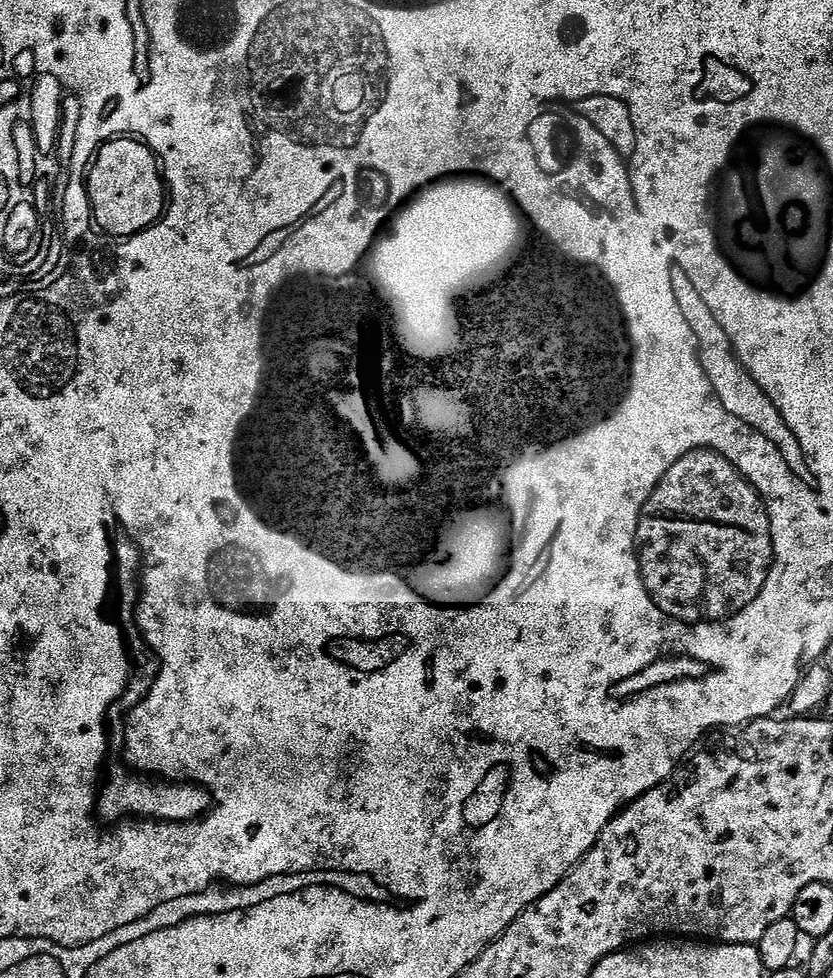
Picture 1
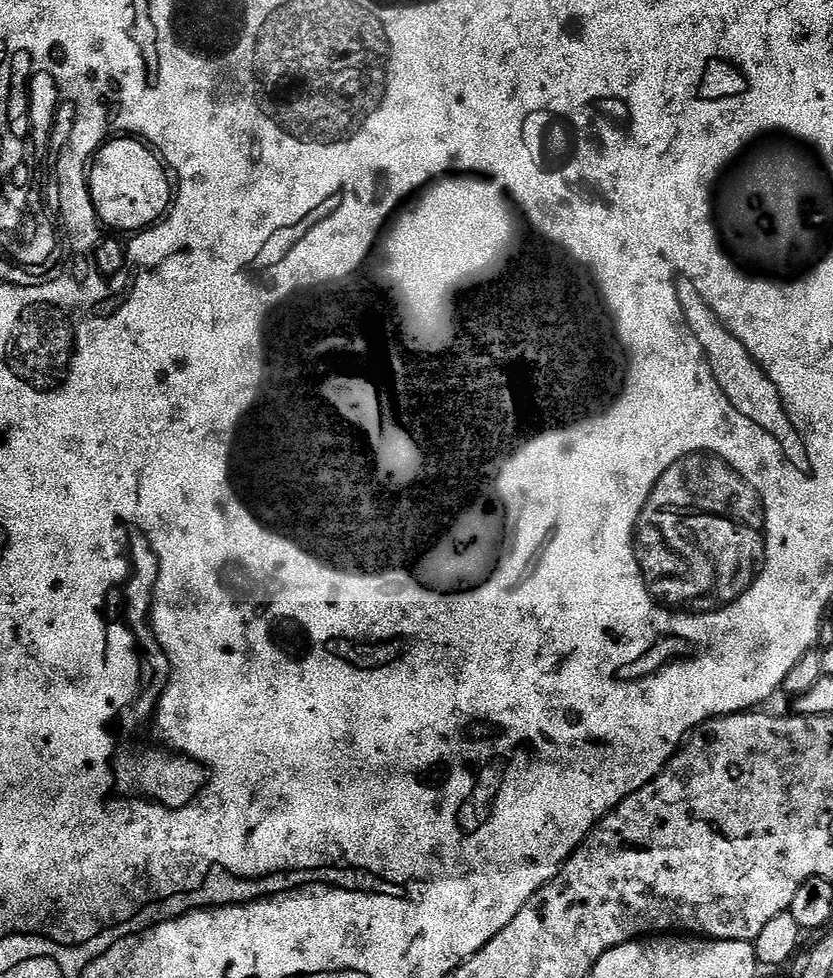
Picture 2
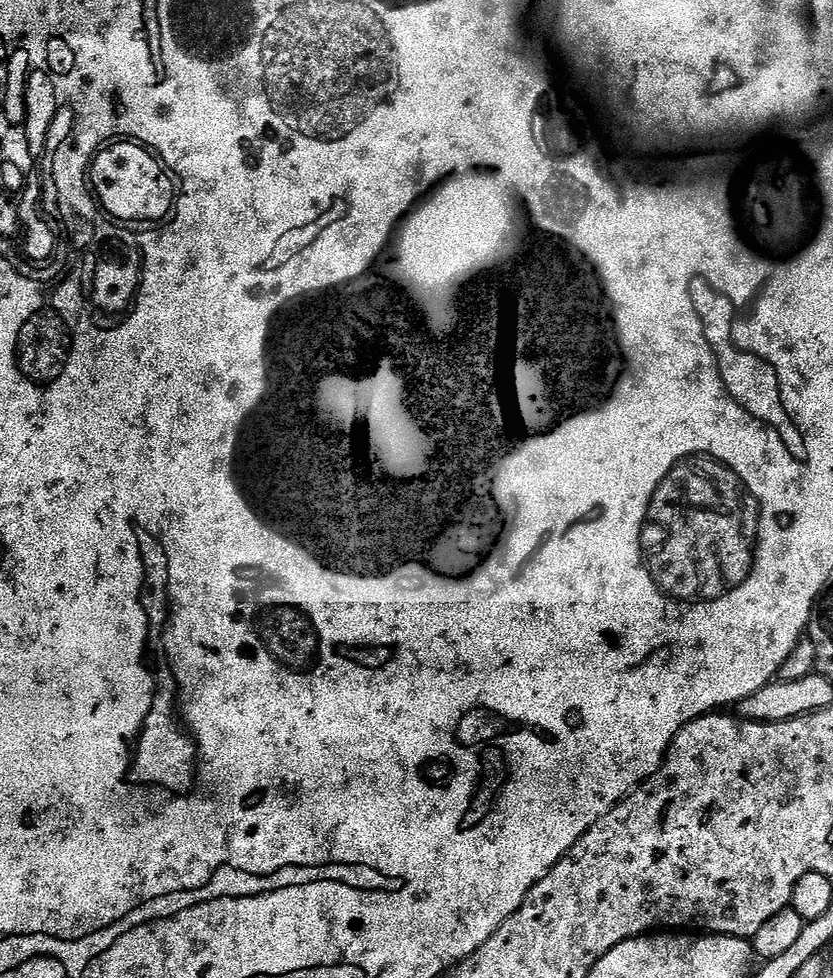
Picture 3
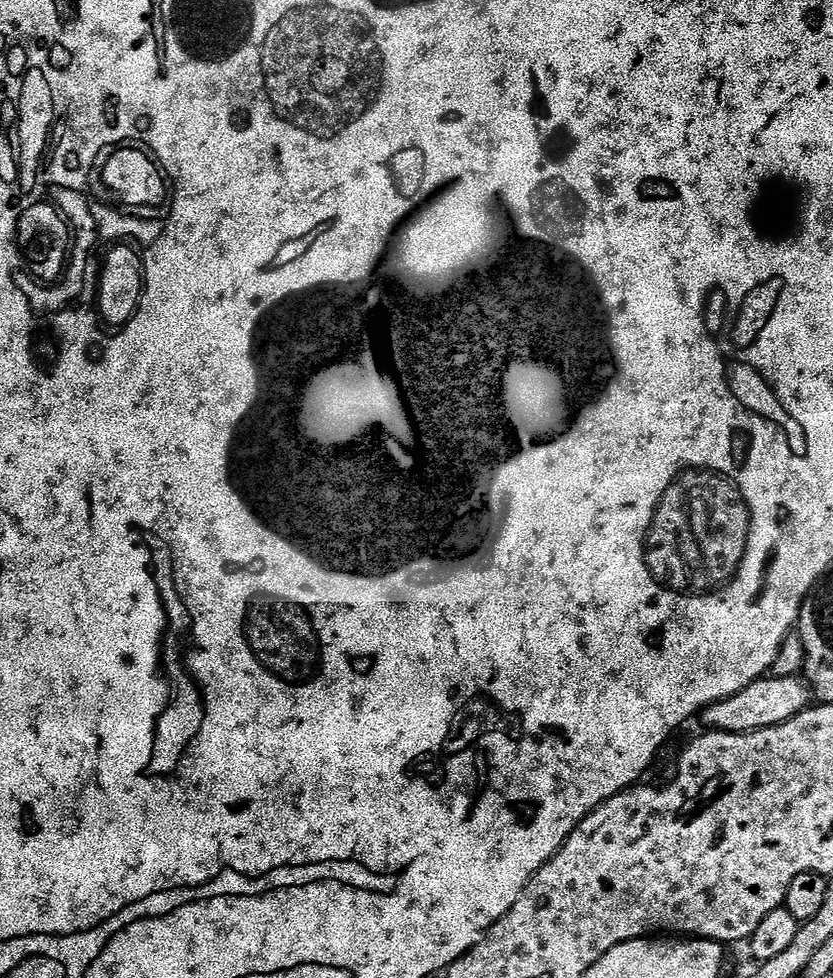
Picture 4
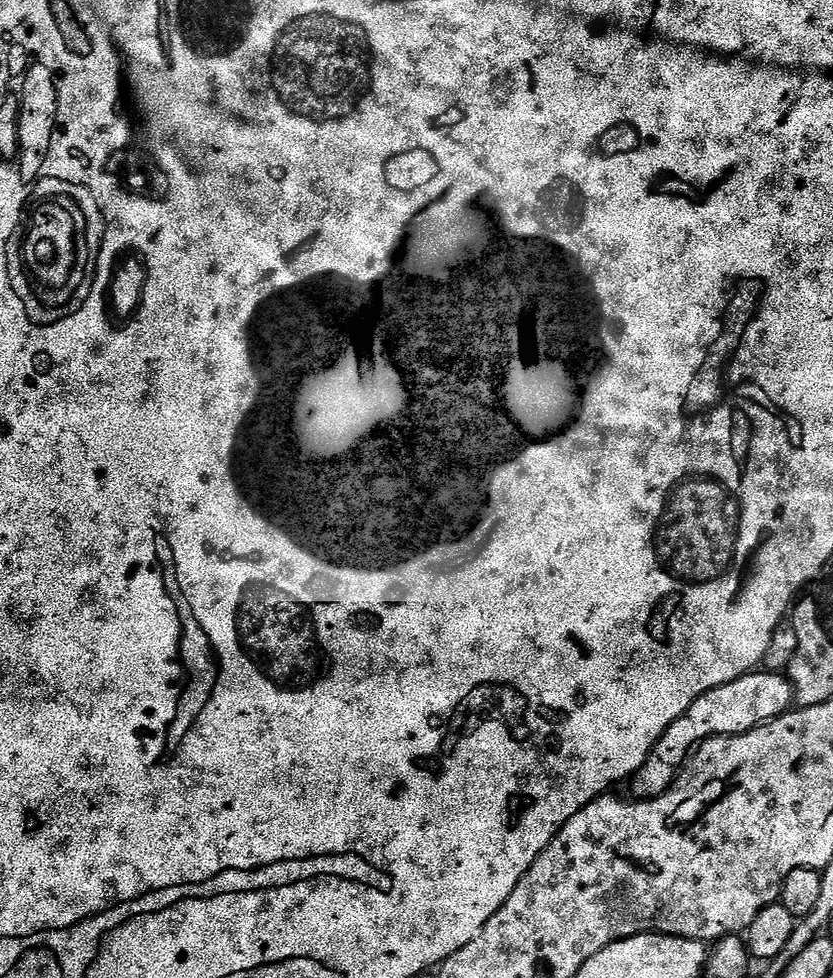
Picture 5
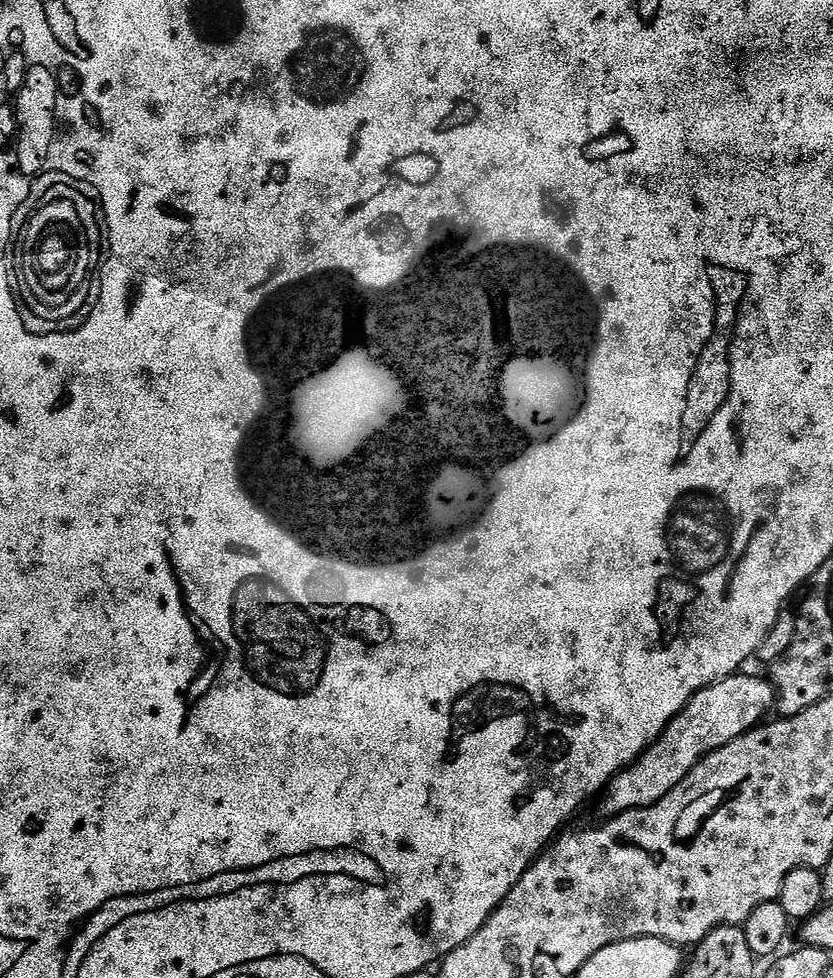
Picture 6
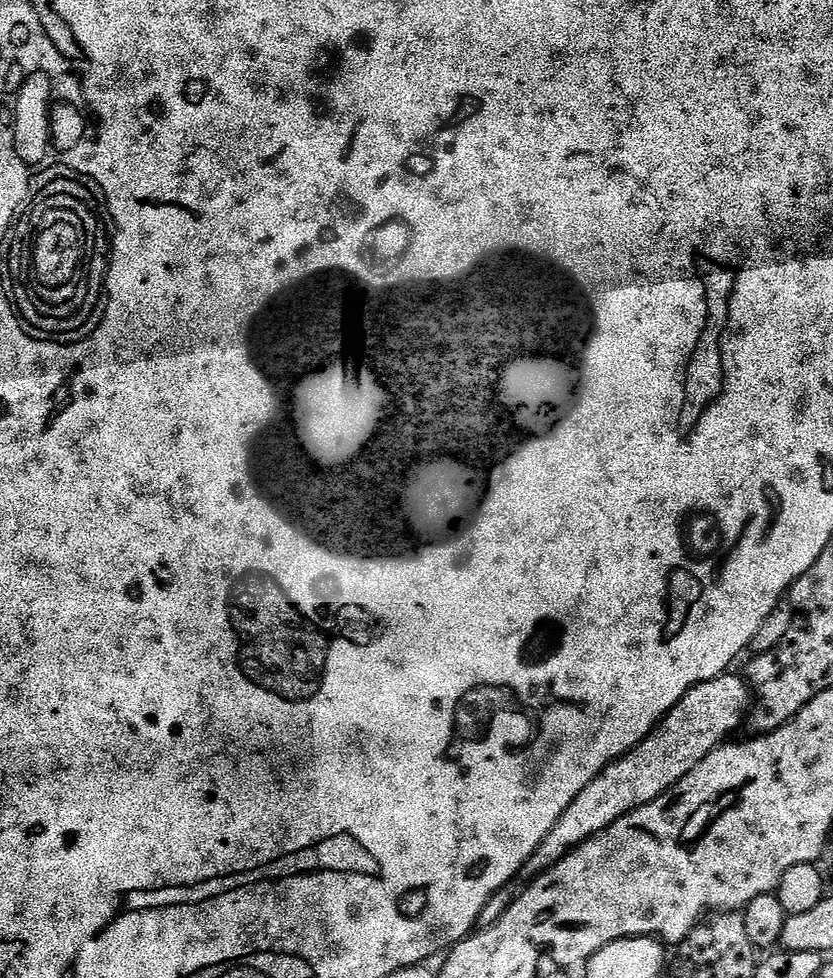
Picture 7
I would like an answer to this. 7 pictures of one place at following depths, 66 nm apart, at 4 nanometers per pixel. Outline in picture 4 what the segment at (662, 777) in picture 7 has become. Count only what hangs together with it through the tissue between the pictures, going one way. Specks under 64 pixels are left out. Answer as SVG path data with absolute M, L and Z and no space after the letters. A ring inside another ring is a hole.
M771 674L750 682L736 694L730 694L725 700L718 700L705 708L702 713L703 727L718 732L753 732L770 726L785 724L802 714L813 703L812 689L807 680L800 676L778 678Z

